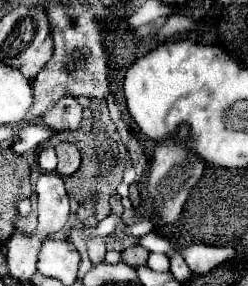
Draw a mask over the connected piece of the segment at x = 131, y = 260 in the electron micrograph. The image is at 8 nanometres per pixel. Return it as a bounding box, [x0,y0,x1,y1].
[122,245,148,267]

